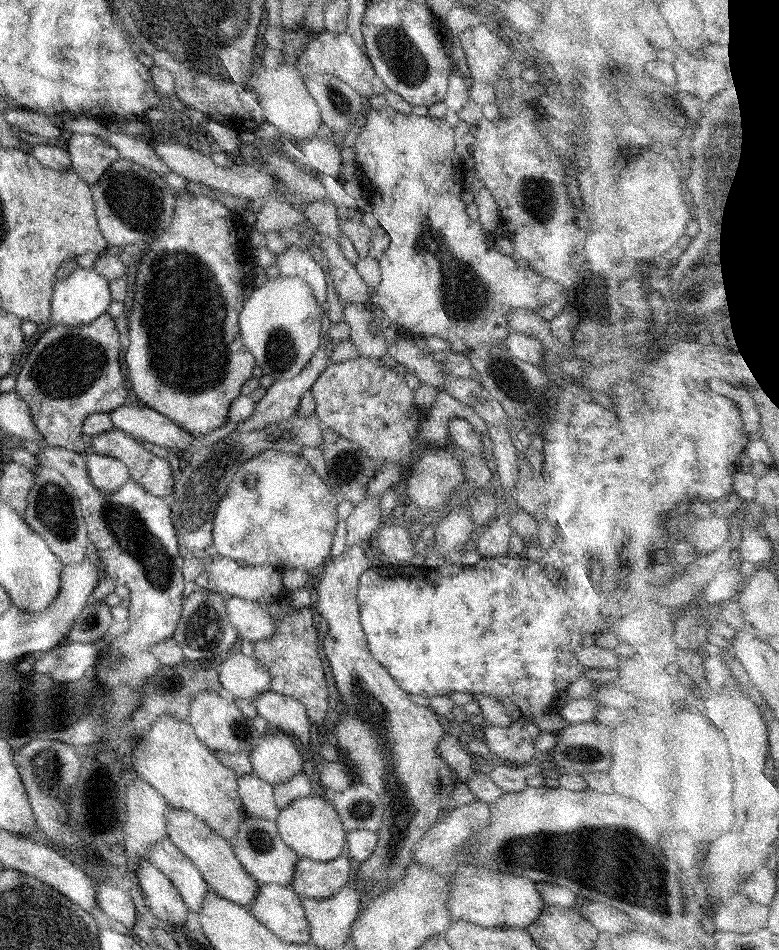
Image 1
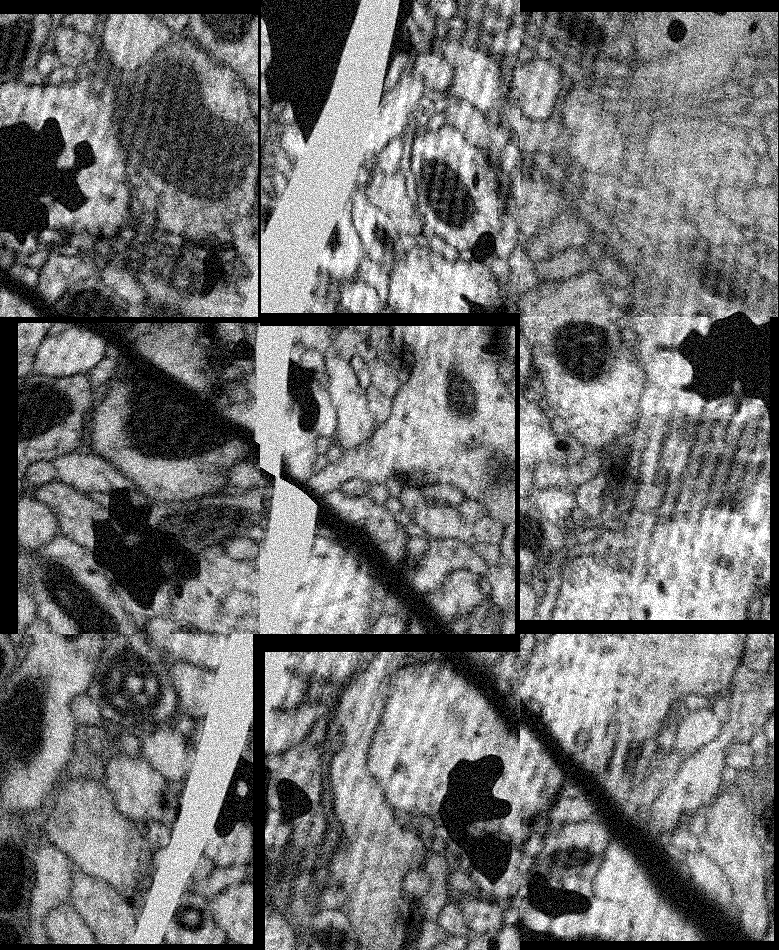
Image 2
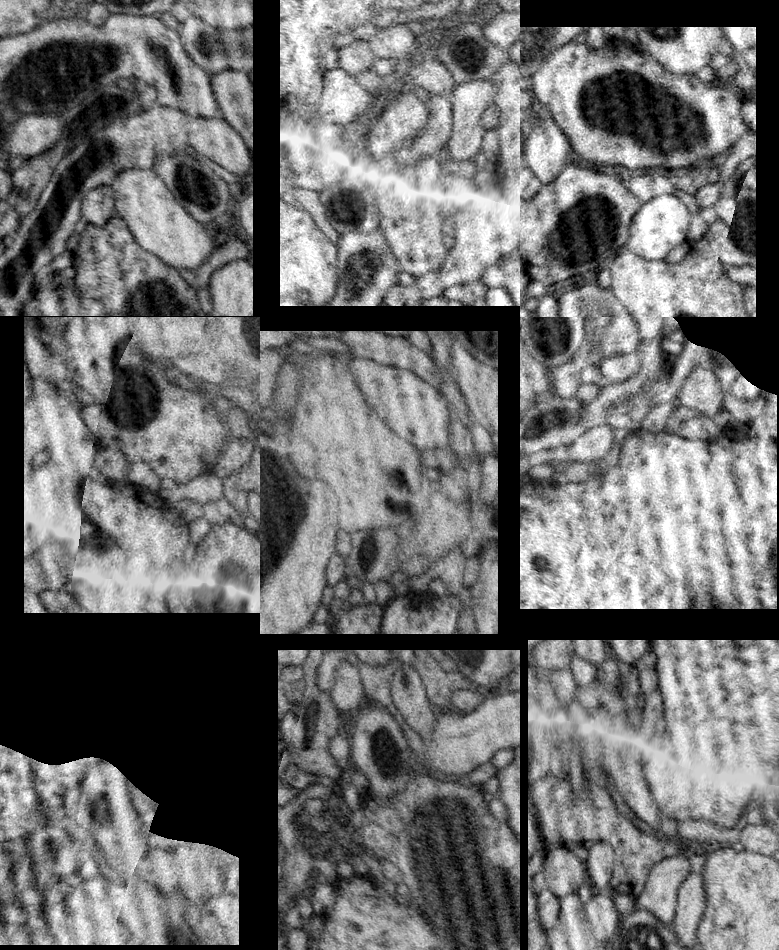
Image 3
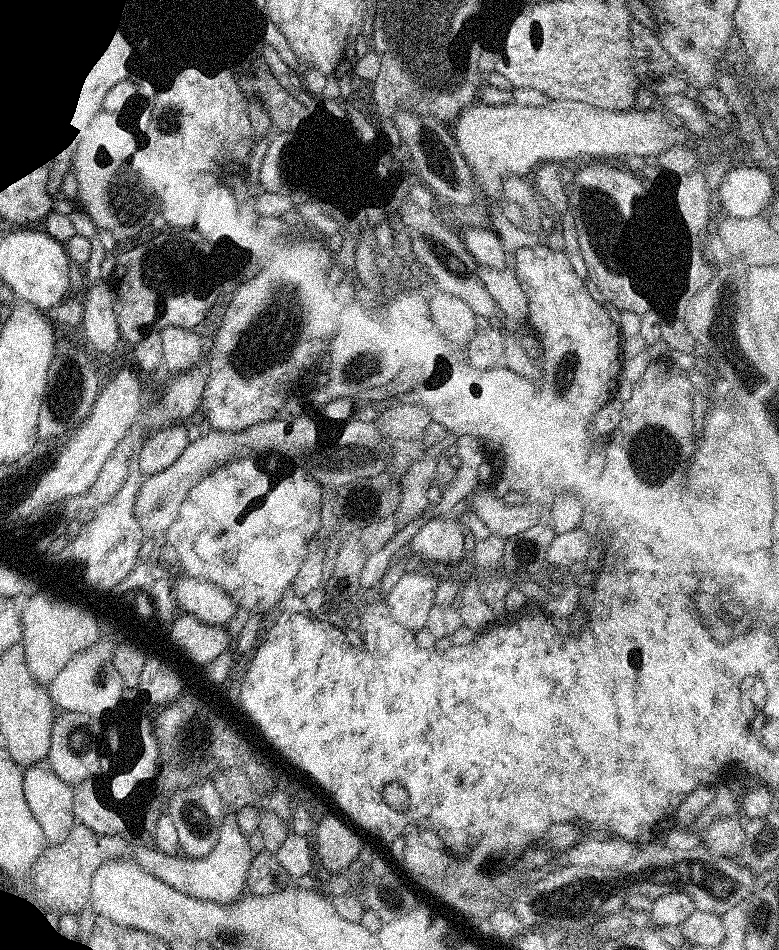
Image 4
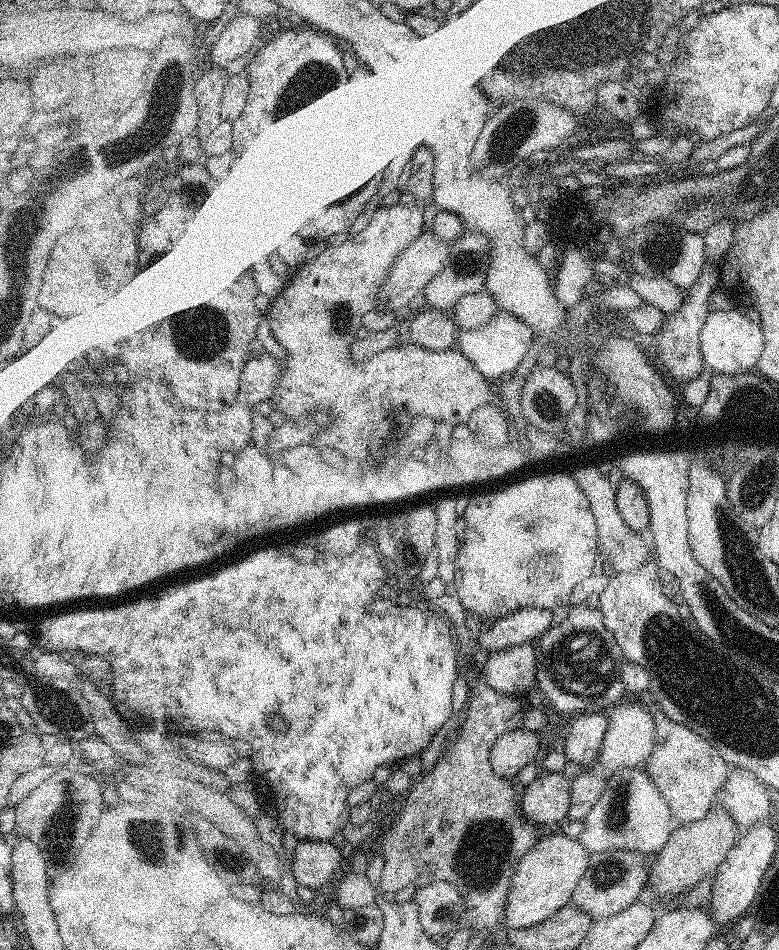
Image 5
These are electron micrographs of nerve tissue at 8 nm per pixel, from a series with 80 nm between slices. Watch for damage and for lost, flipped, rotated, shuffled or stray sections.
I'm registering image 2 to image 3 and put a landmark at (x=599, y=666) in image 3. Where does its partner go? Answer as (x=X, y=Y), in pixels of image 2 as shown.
(x=459, y=897)

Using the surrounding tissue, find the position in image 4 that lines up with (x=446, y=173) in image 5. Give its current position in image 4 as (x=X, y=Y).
(x=490, y=197)

